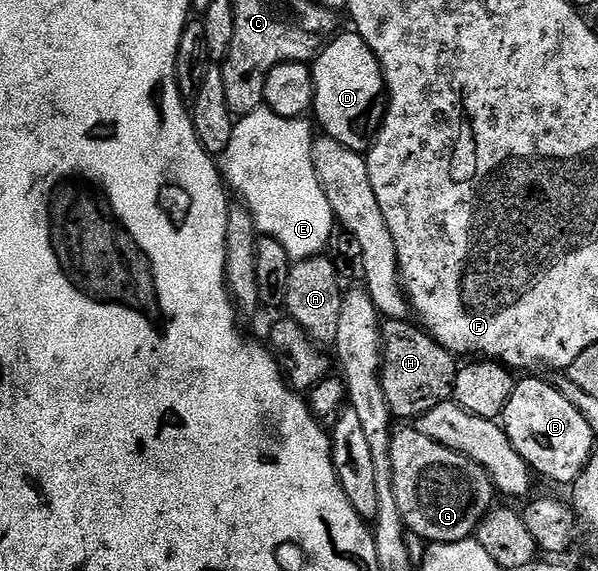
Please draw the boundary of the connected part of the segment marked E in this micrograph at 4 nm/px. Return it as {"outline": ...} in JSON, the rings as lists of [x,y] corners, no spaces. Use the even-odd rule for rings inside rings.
{"outline":[[[269,107],[255,109],[233,124],[230,147],[226,147],[222,155],[222,176],[227,188],[244,200],[241,201],[243,208],[252,216],[257,234],[272,237],[282,243],[293,262],[321,256],[329,248],[331,229],[338,225],[330,207],[330,199],[326,199],[326,191],[322,191],[318,171],[314,169],[314,132],[312,133],[313,126],[308,126],[306,121],[281,120]]]}

